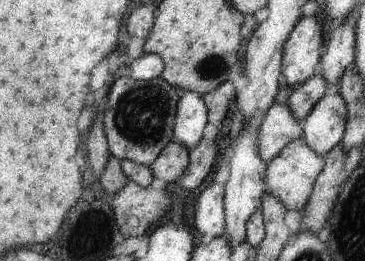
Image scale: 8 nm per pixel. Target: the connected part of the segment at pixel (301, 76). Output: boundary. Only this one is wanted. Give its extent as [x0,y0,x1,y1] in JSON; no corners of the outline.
[282,16,323,88]

